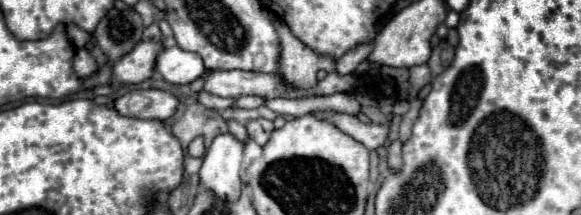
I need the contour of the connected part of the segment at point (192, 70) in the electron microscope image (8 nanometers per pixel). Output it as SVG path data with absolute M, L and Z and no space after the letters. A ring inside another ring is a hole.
M178 46L164 48L156 60L156 72L170 84L190 84L204 74L204 62L198 54L180 50Z

